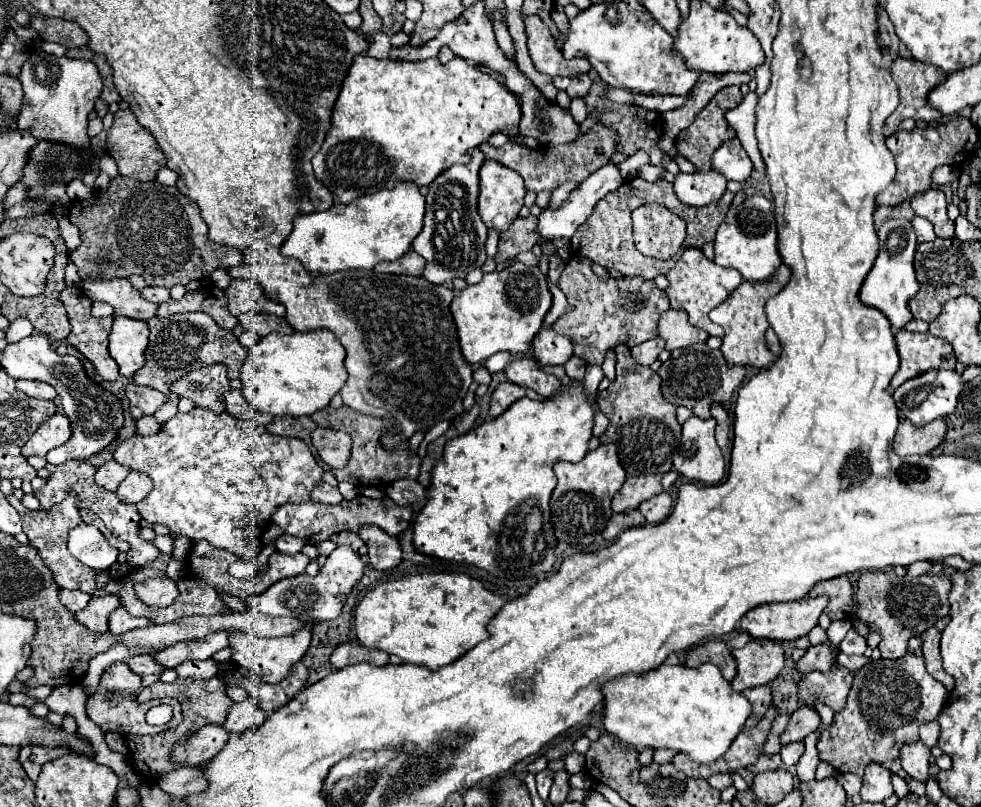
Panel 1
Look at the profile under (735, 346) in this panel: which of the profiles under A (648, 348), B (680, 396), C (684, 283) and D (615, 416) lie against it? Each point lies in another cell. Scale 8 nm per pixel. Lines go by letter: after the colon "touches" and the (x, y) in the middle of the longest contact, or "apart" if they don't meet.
A: apart
B: touches (726, 361)
C: touches (719, 305)
D: apart

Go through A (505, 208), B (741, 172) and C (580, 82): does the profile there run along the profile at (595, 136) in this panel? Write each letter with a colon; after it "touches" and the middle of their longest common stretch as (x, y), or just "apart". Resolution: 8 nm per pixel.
A: touches (511, 169)
B: apart
C: apart

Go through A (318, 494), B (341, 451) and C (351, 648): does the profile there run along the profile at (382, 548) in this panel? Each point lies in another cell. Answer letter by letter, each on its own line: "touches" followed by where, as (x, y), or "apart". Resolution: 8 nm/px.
A: apart
B: apart
C: apart

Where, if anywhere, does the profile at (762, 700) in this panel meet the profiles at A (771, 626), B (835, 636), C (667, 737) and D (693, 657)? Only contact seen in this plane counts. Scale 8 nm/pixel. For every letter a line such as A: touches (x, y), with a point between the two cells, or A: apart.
A: apart
B: apart
C: touches (752, 709)
D: apart

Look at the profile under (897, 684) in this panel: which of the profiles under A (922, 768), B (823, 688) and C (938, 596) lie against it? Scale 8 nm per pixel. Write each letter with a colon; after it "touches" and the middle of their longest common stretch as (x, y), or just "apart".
A: touches (904, 745)
B: touches (847, 695)
C: touches (893, 658)

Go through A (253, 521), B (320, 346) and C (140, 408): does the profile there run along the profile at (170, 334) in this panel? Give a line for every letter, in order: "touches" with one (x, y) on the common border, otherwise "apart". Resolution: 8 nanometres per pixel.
A: touches (168, 419)
B: touches (243, 363)
C: touches (156, 390)

